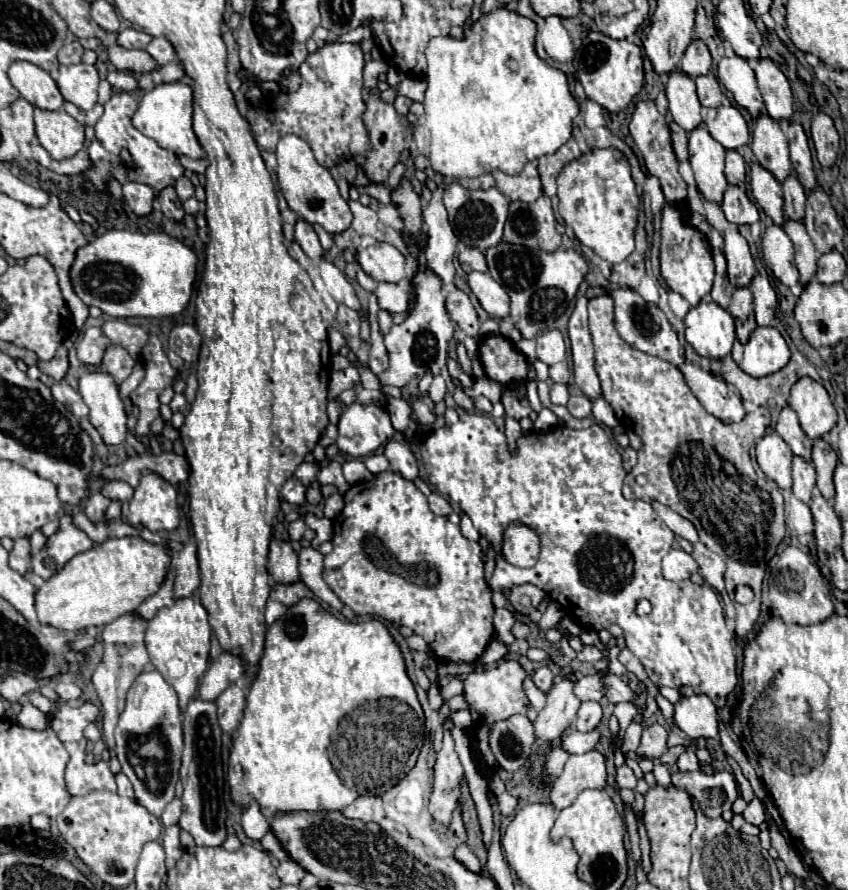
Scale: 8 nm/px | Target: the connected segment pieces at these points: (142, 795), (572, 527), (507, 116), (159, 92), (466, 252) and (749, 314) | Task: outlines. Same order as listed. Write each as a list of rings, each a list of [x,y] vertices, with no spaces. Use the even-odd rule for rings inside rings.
[[[144,670],[130,686],[126,708],[120,714],[114,738],[122,772],[130,778],[136,800],[160,818],[166,804],[174,800],[174,786],[180,778],[178,772],[182,764],[184,738],[178,694],[158,670]]]
[[[462,414],[456,424],[444,424],[430,432],[420,444],[420,458],[428,470],[430,484],[450,502],[458,498],[463,513],[470,516],[474,528],[486,536],[496,550],[500,550],[502,532],[510,522],[528,524],[540,536],[538,564],[532,568],[516,568],[498,556],[490,588],[508,594],[512,586],[534,584],[542,588],[566,616],[584,628],[598,632],[618,624],[624,630],[626,646],[642,662],[652,684],[676,688],[680,694],[686,694],[686,690],[692,694],[706,694],[716,708],[722,708],[726,696],[738,683],[735,635],[724,620],[718,594],[710,586],[694,586],[690,580],[670,582],[662,576],[660,560],[670,552],[676,536],[658,518],[650,502],[626,500],[622,496],[626,470],[612,438],[596,422],[584,430],[558,424],[546,432],[520,436],[516,444],[518,454],[510,456],[504,432],[500,432],[486,414]],[[638,598],[650,600],[650,616],[640,618],[634,614]]]
[[[500,6],[488,14],[484,14],[480,20],[476,20],[470,26],[470,32],[466,32],[462,38],[454,38],[454,36],[440,36],[440,38],[432,38],[428,48],[426,48],[426,58],[428,58],[428,72],[426,72],[426,82],[428,82],[428,90],[426,90],[426,98],[424,98],[424,108],[426,108],[426,126],[432,134],[430,138],[430,162],[432,168],[440,174],[444,174],[446,178],[474,178],[492,170],[502,170],[506,174],[520,174],[526,162],[532,162],[540,156],[546,154],[554,154],[562,144],[568,142],[570,134],[572,134],[572,120],[578,116],[578,102],[574,100],[574,96],[568,90],[568,80],[566,74],[558,68],[548,66],[534,48],[534,38],[536,38],[536,22],[508,10],[506,6]]]
[[[182,82],[158,84],[146,92],[140,100],[140,108],[132,118],[132,126],[142,134],[154,138],[160,148],[172,150],[174,154],[184,154],[190,158],[204,158],[204,150],[192,128],[192,86]]]
[[[460,246],[460,254],[458,254],[458,260],[460,260],[460,266],[462,270],[468,274],[472,270],[478,270],[478,272],[486,272],[486,260],[484,260],[484,254],[478,250],[478,248],[470,248],[470,246]]]
[[[746,286],[736,288],[734,294],[732,294],[732,304],[730,304],[728,310],[730,310],[730,314],[734,316],[734,322],[736,322],[736,336],[744,344],[748,340],[748,336],[752,334],[752,330],[758,326],[756,318],[754,318],[752,292]]]

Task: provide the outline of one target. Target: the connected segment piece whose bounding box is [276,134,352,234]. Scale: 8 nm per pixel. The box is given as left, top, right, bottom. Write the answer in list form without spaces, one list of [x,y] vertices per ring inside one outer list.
[[[288,134],[280,138],[276,146],[276,158],[278,158],[278,184],[282,188],[288,206],[296,214],[306,218],[306,222],[310,224],[318,222],[330,234],[346,230],[348,224],[352,222],[352,212],[348,208],[348,202],[340,196],[338,186],[330,176],[328,168],[318,164],[318,160],[314,158],[312,148],[300,136]]]

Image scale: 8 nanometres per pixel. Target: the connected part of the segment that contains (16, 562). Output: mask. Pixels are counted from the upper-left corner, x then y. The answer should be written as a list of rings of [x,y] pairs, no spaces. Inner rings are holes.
[[[18,538],[14,540],[14,548],[10,550],[10,568],[26,574],[30,568],[30,542],[28,538]]]

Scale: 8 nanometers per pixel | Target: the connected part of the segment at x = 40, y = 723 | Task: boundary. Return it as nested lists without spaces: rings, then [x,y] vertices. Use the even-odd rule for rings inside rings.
[[[22,702],[22,710],[18,714],[18,722],[24,724],[26,728],[36,728],[36,730],[44,730],[48,728],[48,716],[42,714],[36,706],[32,706],[30,702]]]

